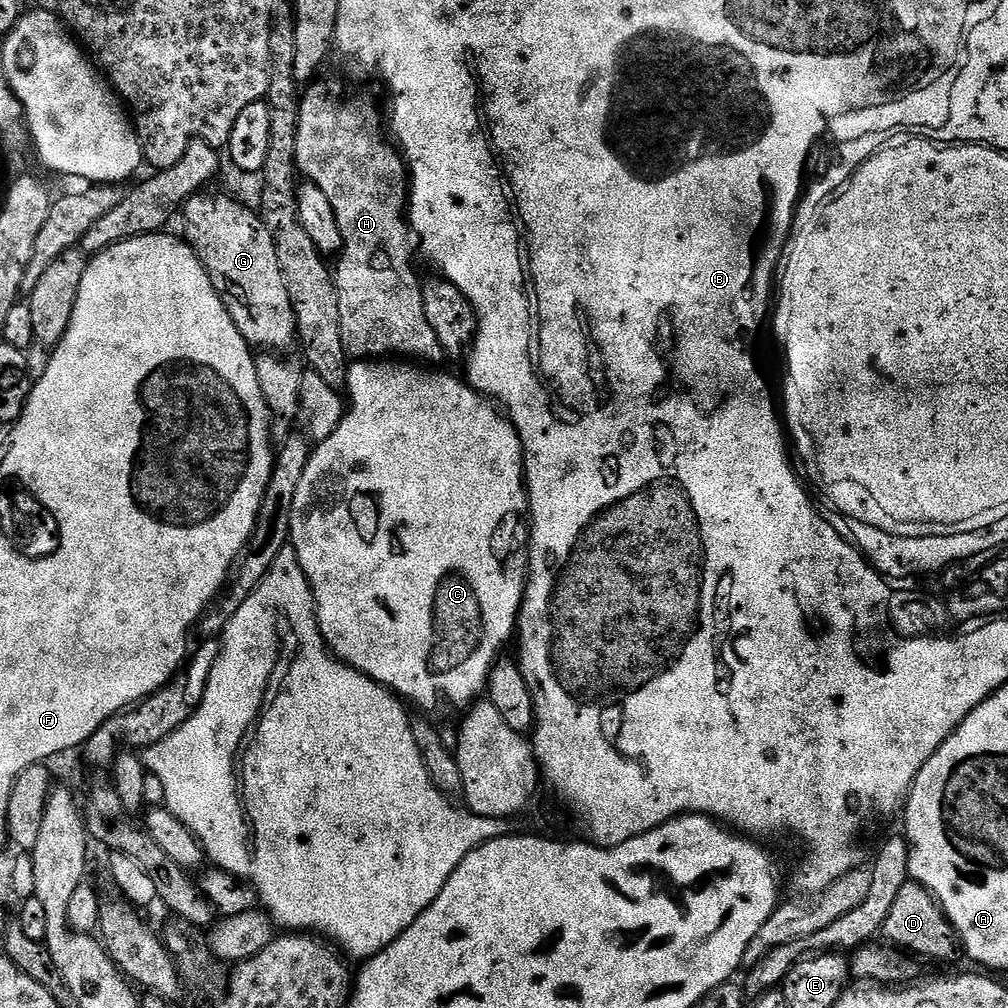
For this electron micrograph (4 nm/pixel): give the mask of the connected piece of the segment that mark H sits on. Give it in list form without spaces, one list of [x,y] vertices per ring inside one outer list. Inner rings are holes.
[[[309,83],[308,93],[300,96],[296,171],[307,183],[318,186],[318,190],[330,198],[330,206],[334,206],[338,226],[342,230],[344,246],[334,275],[336,287],[340,289],[338,310],[342,314],[344,350],[356,360],[415,358],[417,361],[425,360],[420,362],[428,366],[439,365],[436,363],[443,361],[445,354],[430,322],[426,322],[422,280],[416,277],[416,268],[412,265],[414,237],[406,219],[410,191],[408,166],[397,145],[386,135],[385,125],[384,128],[380,125],[380,112],[374,101],[364,96],[340,96],[338,89],[320,83]]]

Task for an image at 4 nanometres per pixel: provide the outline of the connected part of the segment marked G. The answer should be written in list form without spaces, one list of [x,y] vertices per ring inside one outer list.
[[[197,194],[191,196],[189,200],[184,201],[182,205],[182,216],[184,212],[184,232],[183,239],[188,241],[188,245],[196,251],[196,256],[202,262],[202,266],[206,270],[206,274],[210,278],[210,282],[214,286],[214,290],[222,298],[222,302],[226,306],[226,310],[230,314],[230,318],[234,322],[234,326],[238,326],[238,334],[242,334],[242,338],[248,343],[248,347],[253,350],[267,350],[272,354],[287,353],[287,348],[297,343],[296,334],[296,315],[294,314],[294,306],[290,302],[290,293],[286,291],[286,282],[282,279],[282,266],[278,266],[278,250],[274,246],[274,238],[270,234],[270,230],[266,230],[266,226],[260,221],[259,215],[255,211],[252,212],[248,208],[243,208],[236,200],[231,200],[228,196],[204,196],[205,194]]]

